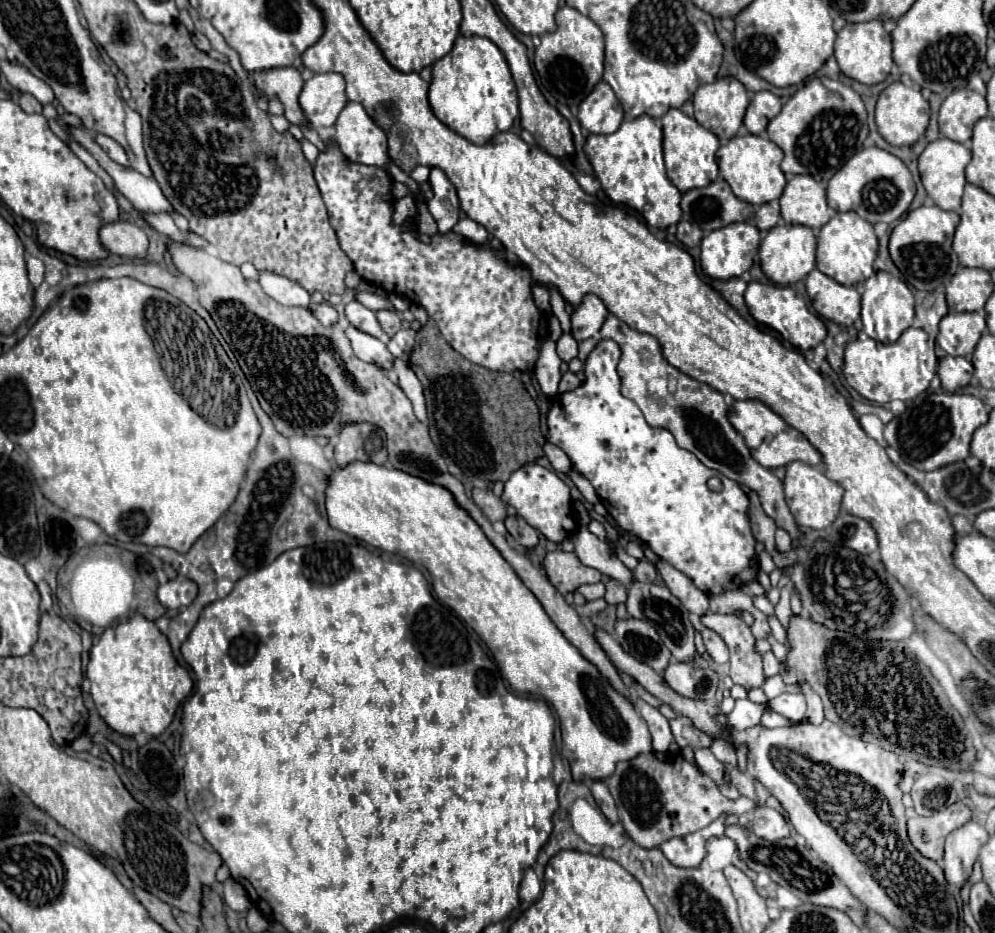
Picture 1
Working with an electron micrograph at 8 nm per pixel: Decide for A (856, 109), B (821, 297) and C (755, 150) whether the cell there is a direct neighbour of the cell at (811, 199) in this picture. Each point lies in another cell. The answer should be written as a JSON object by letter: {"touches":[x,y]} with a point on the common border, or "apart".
{"A":{"touches":[810,176]},"B":"apart","C":{"touches":[784,188]}}

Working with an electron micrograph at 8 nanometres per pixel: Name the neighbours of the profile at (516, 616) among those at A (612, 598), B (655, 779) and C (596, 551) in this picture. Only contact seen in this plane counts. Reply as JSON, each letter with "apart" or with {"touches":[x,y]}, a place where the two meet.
{"A":"apart","B":{"touches":[626,760]},"C":"apart"}

